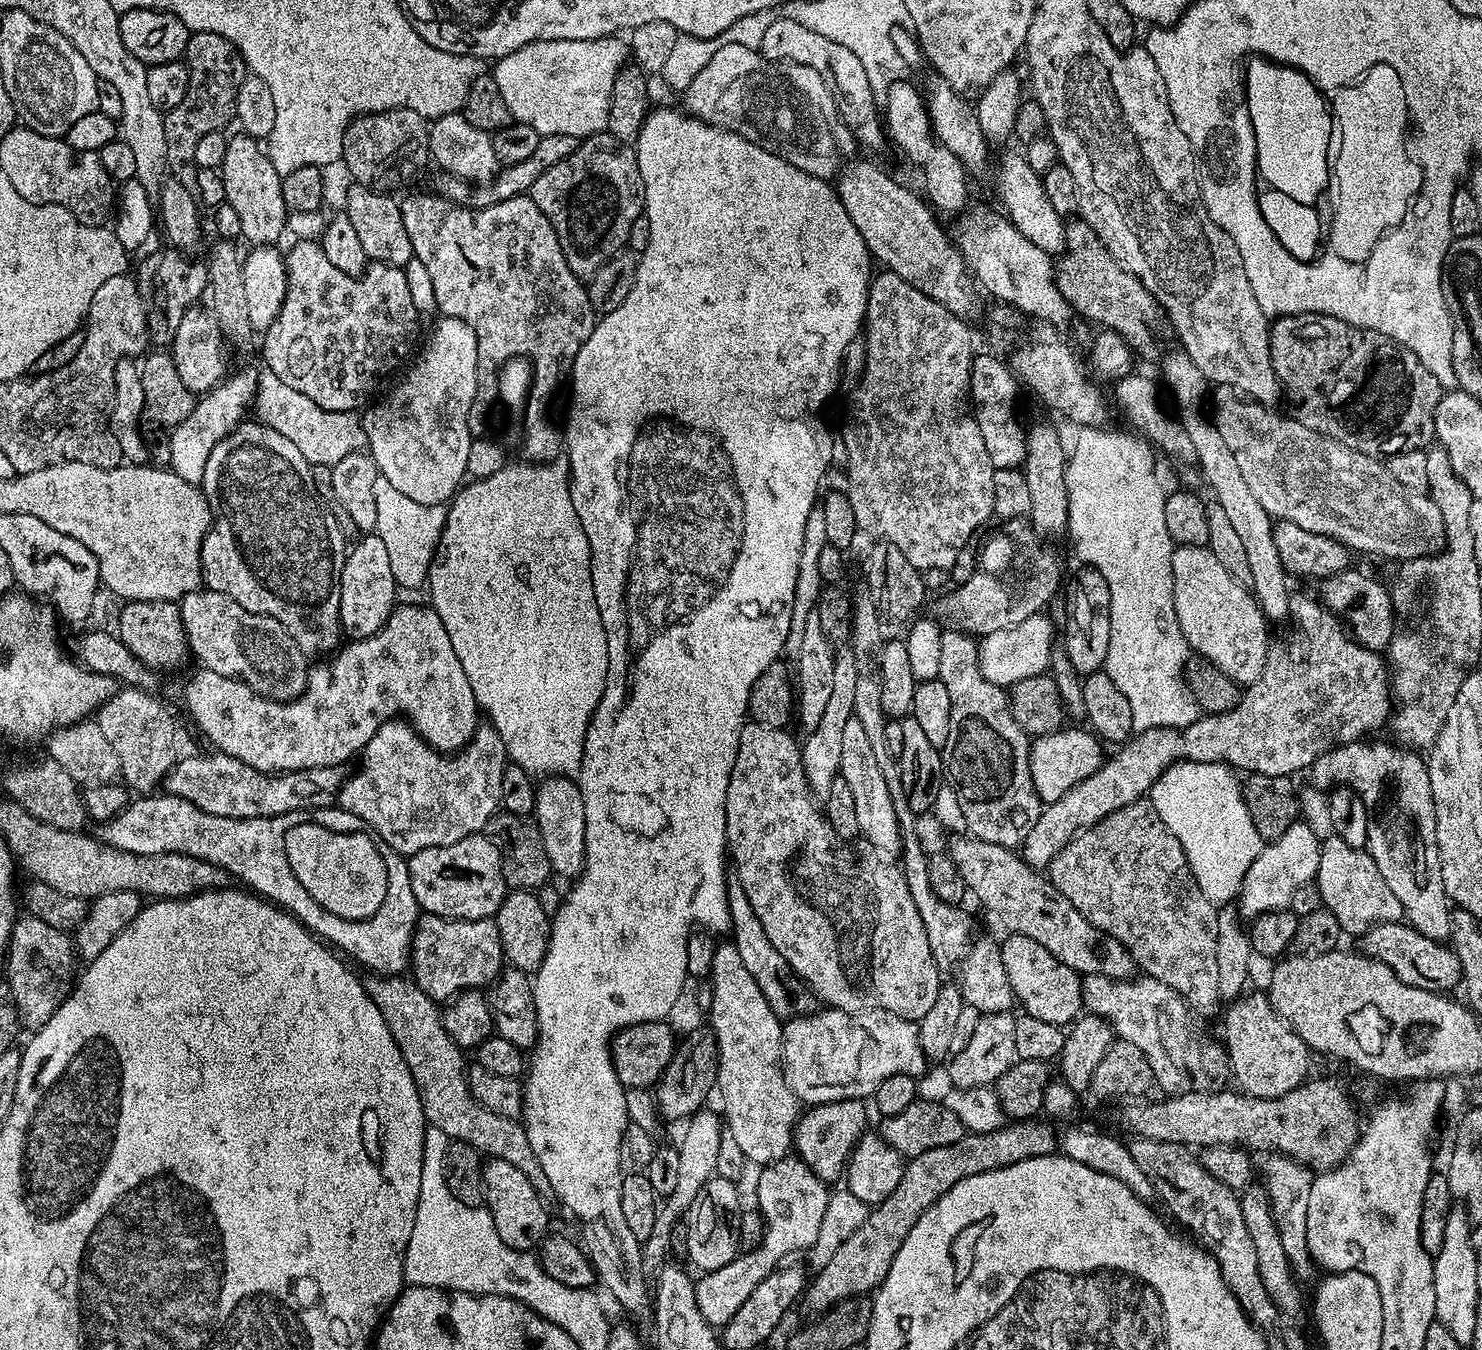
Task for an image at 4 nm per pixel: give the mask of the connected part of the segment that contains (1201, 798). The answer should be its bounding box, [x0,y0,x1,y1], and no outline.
[1150,760,1265,906]

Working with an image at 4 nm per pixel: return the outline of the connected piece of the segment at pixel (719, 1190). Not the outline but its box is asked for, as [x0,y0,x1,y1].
[688,1174,740,1273]

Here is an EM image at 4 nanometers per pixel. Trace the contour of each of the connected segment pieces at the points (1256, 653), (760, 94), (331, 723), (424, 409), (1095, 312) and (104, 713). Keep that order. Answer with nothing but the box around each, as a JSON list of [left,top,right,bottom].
[[1172,544,1270,684],[682,42,857,181],[184,604,482,774],[366,316,478,504],[1054,218,1173,361],[94,687,178,794]]

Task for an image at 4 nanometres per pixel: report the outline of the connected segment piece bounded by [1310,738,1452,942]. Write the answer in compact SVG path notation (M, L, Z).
M1361 738L1353 744L1341 744L1323 752L1312 763L1310 775L1323 790L1333 786L1347 786L1354 789L1366 802L1368 811L1368 842L1366 850L1374 858L1386 886L1394 890L1394 898L1402 902L1404 920L1412 925L1418 934L1441 942L1447 941L1452 934L1450 901L1442 882L1442 862L1436 841L1436 819L1434 818L1434 798L1430 790L1430 774L1425 757L1419 751L1409 750L1395 743L1383 744L1376 738Z

